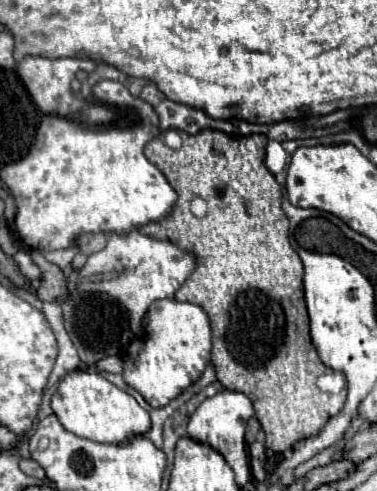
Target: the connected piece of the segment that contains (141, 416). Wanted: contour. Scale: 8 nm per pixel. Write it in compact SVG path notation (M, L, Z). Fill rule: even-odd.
M82 368L68 372L58 382L58 388L50 400L50 406L56 418L60 420L60 424L68 432L94 442L124 444L130 436L144 434L150 428L148 412L140 408L140 404L130 394L126 394L124 390L108 382L102 374L82 370Z

